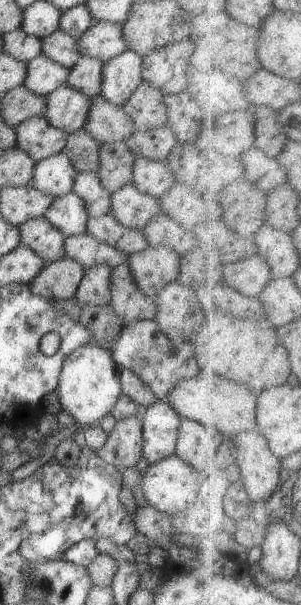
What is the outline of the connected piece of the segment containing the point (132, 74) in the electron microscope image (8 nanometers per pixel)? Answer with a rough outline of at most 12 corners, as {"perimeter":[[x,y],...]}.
{"perimeter":[[138,53],[105,62],[100,95],[122,107],[143,82]]}

